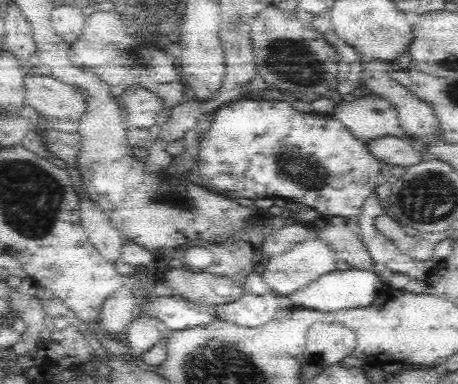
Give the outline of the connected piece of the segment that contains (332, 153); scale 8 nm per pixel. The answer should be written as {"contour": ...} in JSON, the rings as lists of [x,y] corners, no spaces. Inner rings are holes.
{"contour":[[[243,97],[239,101],[220,107],[218,112],[216,112],[214,124],[212,124],[210,130],[201,138],[196,163],[196,166],[200,171],[200,182],[202,182],[206,188],[220,190],[220,192],[224,192],[224,194],[228,194],[228,196],[232,196],[232,198],[250,198],[250,200],[256,200],[257,198],[279,197],[285,200],[300,202],[306,206],[313,206],[322,214],[340,216],[341,218],[358,218],[366,199],[374,193],[374,189],[382,182],[381,170],[383,165],[381,160],[378,160],[378,158],[370,152],[370,146],[357,140],[336,118],[314,113],[303,115],[302,113],[297,112],[291,106],[290,102],[286,103],[279,100],[272,101],[266,97],[262,97],[260,100]]]}

